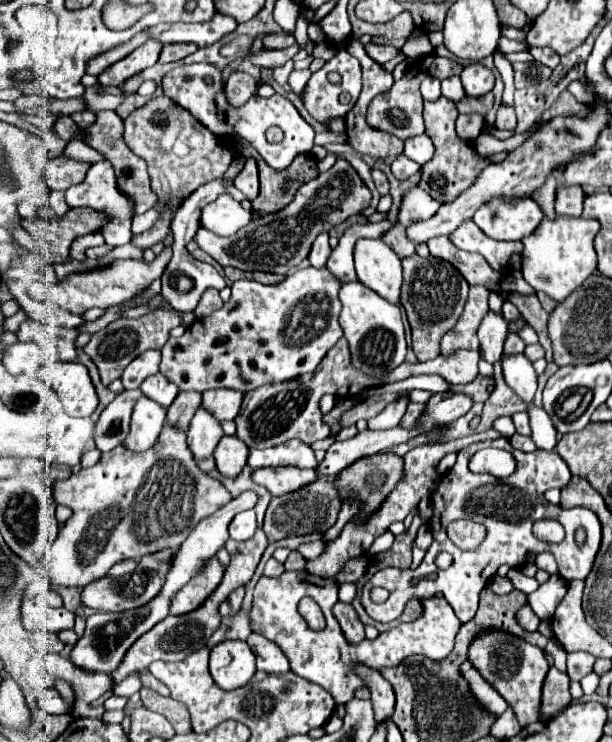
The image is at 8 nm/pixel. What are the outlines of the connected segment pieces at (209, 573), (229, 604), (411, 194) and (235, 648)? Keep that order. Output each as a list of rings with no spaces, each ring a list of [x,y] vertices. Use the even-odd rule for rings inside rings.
[[[214,556],[210,562],[206,562],[206,568],[200,574],[196,574],[186,586],[182,586],[174,594],[170,602],[170,614],[178,616],[196,610],[210,596],[210,592],[220,584],[222,576],[224,576],[224,566]]]
[[[244,588],[234,590],[222,604],[220,604],[220,616],[236,616],[240,612],[244,600]]]
[[[410,188],[402,200],[398,222],[404,226],[410,226],[414,222],[428,220],[438,212],[438,208],[440,204],[434,198],[430,198],[430,194],[426,194],[420,188]]]
[[[226,640],[210,652],[210,674],[218,688],[238,690],[256,674],[256,658],[242,640]]]

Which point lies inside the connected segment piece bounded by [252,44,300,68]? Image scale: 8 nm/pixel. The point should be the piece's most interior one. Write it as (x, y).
(270, 58)

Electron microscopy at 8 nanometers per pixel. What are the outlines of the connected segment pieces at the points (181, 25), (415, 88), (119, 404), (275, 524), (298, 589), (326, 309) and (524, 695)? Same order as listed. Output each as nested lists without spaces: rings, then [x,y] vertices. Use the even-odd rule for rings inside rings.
[[[216,12],[208,22],[198,22],[198,24],[186,24],[186,22],[176,22],[176,24],[158,24],[154,28],[148,28],[152,38],[160,40],[162,44],[172,44],[172,42],[192,42],[198,48],[206,48],[220,40],[224,34],[232,32],[236,28],[236,20]]]
[[[430,54],[430,56],[422,56],[418,60],[412,60],[410,66],[408,66],[408,72],[404,74],[402,80],[394,82],[394,86],[384,92],[384,94],[378,94],[370,106],[368,106],[368,124],[378,128],[378,130],[384,130],[384,132],[390,132],[390,134],[396,134],[398,138],[402,140],[408,140],[412,136],[420,136],[424,132],[424,120],[422,120],[422,94],[420,94],[420,82],[422,78],[430,72],[438,78],[448,78],[452,74],[460,74],[462,64],[454,62],[454,60],[448,60],[448,58],[440,58],[436,54]]]
[[[124,390],[104,408],[104,412],[96,422],[96,434],[94,434],[98,450],[108,452],[116,448],[122,442],[122,438],[126,438],[130,430],[130,416],[140,396],[142,390]]]
[[[318,478],[318,482],[312,482],[310,486],[304,486],[302,490],[294,494],[286,494],[280,498],[272,498],[270,506],[266,510],[264,518],[264,532],[270,542],[288,538],[288,536],[302,536],[302,534],[324,534],[328,528],[334,526],[338,512],[340,512],[340,498],[338,492],[332,486],[330,478]]]
[[[352,558],[346,564],[345,568],[338,573],[338,578],[334,578],[334,580],[316,578],[316,576],[308,574],[308,572],[284,572],[280,578],[266,578],[266,576],[262,576],[260,582],[254,588],[254,604],[252,604],[252,614],[250,614],[252,632],[262,634],[268,640],[272,640],[274,644],[278,644],[280,650],[290,660],[290,670],[296,672],[298,676],[302,676],[302,678],[306,678],[306,680],[322,686],[324,690],[328,690],[332,694],[332,698],[334,698],[336,704],[350,702],[354,698],[354,694],[356,694],[358,688],[366,688],[366,680],[356,674],[356,668],[358,666],[366,666],[370,670],[380,672],[382,668],[394,668],[394,666],[398,666],[408,656],[426,656],[430,660],[444,660],[452,652],[454,638],[456,638],[456,634],[458,634],[458,630],[462,626],[462,622],[456,618],[456,614],[454,614],[452,606],[446,602],[446,598],[432,596],[432,598],[422,600],[422,614],[416,620],[406,622],[406,624],[400,624],[394,630],[382,632],[382,634],[378,634],[376,640],[364,640],[360,644],[350,644],[344,638],[344,632],[342,632],[342,628],[338,626],[338,620],[332,614],[332,606],[334,606],[334,600],[338,598],[339,585],[341,583],[355,583],[364,572],[366,572],[366,562],[362,558]],[[302,596],[314,598],[318,602],[318,606],[324,610],[324,616],[326,616],[326,628],[324,630],[320,630],[320,632],[310,630],[308,624],[306,624],[306,620],[300,616],[300,612],[298,612],[298,600],[302,600]]]
[[[304,268],[286,276],[278,284],[260,284],[256,280],[236,280],[232,284],[232,296],[228,304],[212,312],[206,318],[200,318],[186,328],[180,338],[170,338],[162,346],[160,372],[170,378],[180,390],[204,392],[210,388],[234,388],[240,392],[250,392],[264,384],[284,382],[298,378],[306,372],[314,372],[320,360],[326,356],[330,346],[342,338],[342,328],[338,326],[340,300],[338,300],[338,282],[334,276],[322,268]]]
[[[484,630],[484,632],[478,632],[470,642],[468,660],[482,674],[482,678],[492,688],[496,688],[496,692],[508,702],[520,726],[528,726],[530,722],[538,720],[540,690],[542,690],[544,676],[550,668],[542,648],[532,646],[526,640],[516,638],[514,634],[508,634],[504,630]]]

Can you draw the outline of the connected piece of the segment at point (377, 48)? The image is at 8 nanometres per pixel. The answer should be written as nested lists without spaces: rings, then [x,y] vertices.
[[[366,44],[366,52],[368,52],[368,56],[372,58],[372,60],[376,60],[378,64],[384,64],[384,62],[388,62],[388,60],[392,60],[396,54],[398,54],[398,50],[394,48],[394,46],[386,46],[386,44]]]

